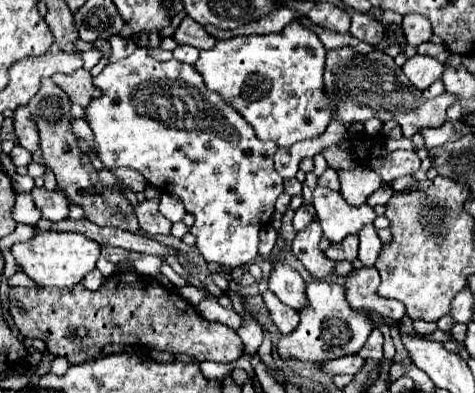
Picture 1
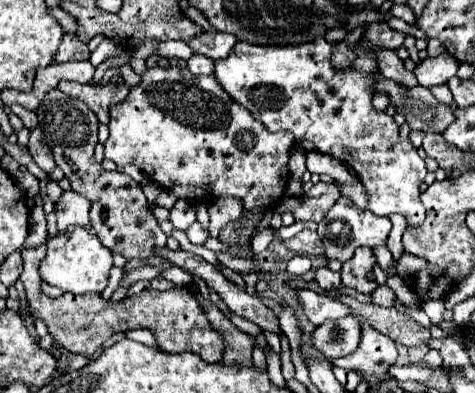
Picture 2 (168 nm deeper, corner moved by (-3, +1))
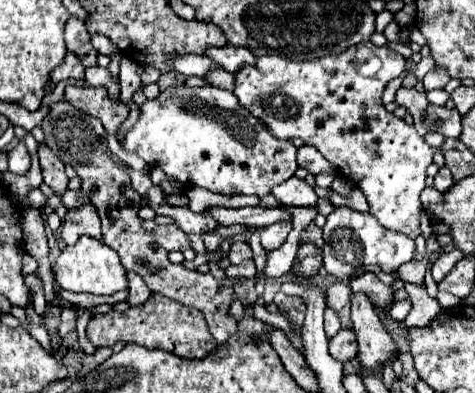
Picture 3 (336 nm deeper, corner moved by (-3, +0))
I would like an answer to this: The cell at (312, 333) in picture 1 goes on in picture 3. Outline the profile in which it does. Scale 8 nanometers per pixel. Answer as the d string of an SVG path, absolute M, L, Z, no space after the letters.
M339 330L339 334L329 340L329 352L339 362L355 358L357 356L357 338L355 338L353 330Z

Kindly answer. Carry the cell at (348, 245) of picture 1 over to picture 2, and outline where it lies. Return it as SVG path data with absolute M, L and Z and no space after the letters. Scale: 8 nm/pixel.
M361 247L357 249L357 253L349 259L349 263L345 261L343 269L341 269L341 279L347 287L353 287L361 293L373 293L377 283L367 279L367 273L373 269L375 265L375 255L369 247Z

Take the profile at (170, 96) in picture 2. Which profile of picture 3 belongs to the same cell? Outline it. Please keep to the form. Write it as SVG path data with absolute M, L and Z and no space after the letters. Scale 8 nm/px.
M215 86L167 88L159 94L157 100L147 100L141 106L139 122L119 142L125 150L139 154L149 166L155 166L159 162L159 166L163 166L163 172L177 178L185 188L199 186L219 194L229 194L237 190L241 194L255 194L261 198L269 194L273 186L289 180L297 170L297 148L289 140L279 140L273 134L269 134L267 126L253 118L249 110L245 110L237 102L237 96L233 92Z

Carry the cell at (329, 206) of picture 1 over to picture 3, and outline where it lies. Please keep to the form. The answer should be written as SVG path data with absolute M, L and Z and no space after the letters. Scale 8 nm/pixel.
M335 208L333 214L327 216L327 224L323 226L323 254L325 254L325 270L339 278L349 282L355 276L357 268L367 266L379 266L381 272L393 274L401 264L411 262L415 256L415 242L401 234L385 230L373 214L361 214L351 208Z

